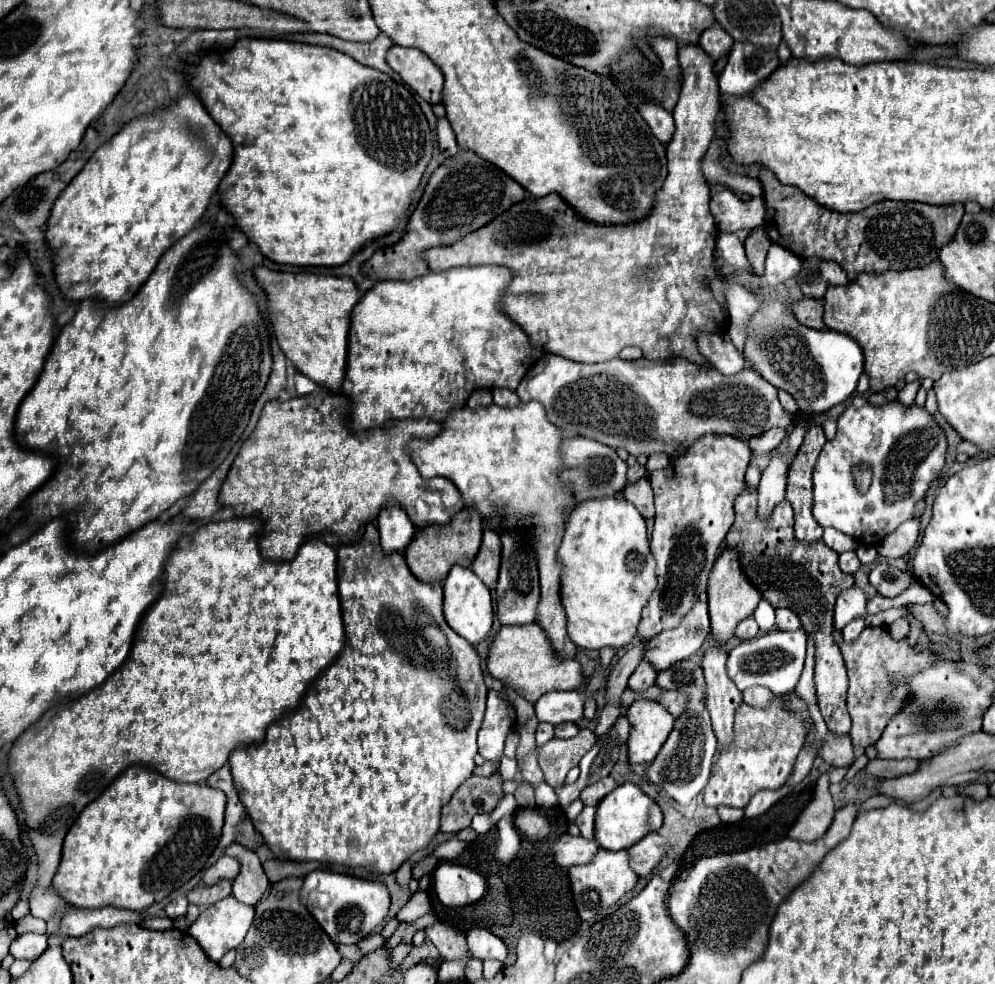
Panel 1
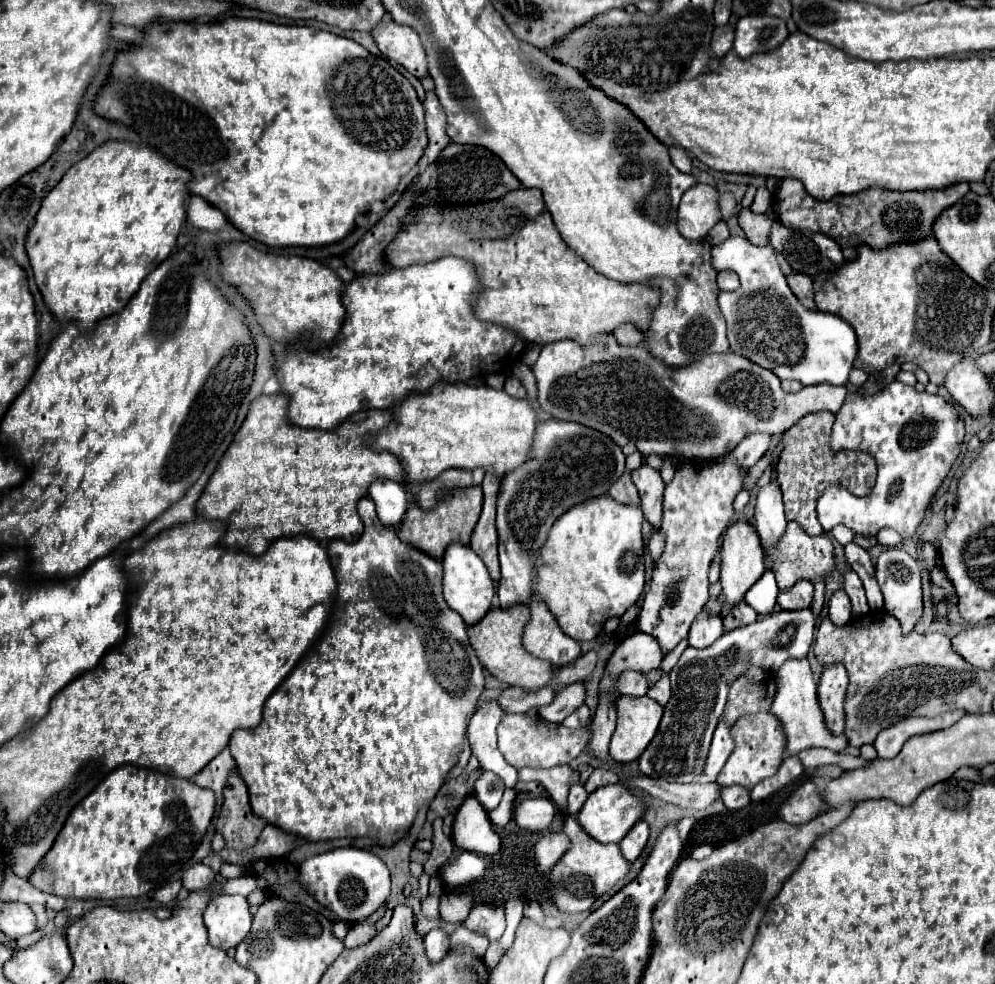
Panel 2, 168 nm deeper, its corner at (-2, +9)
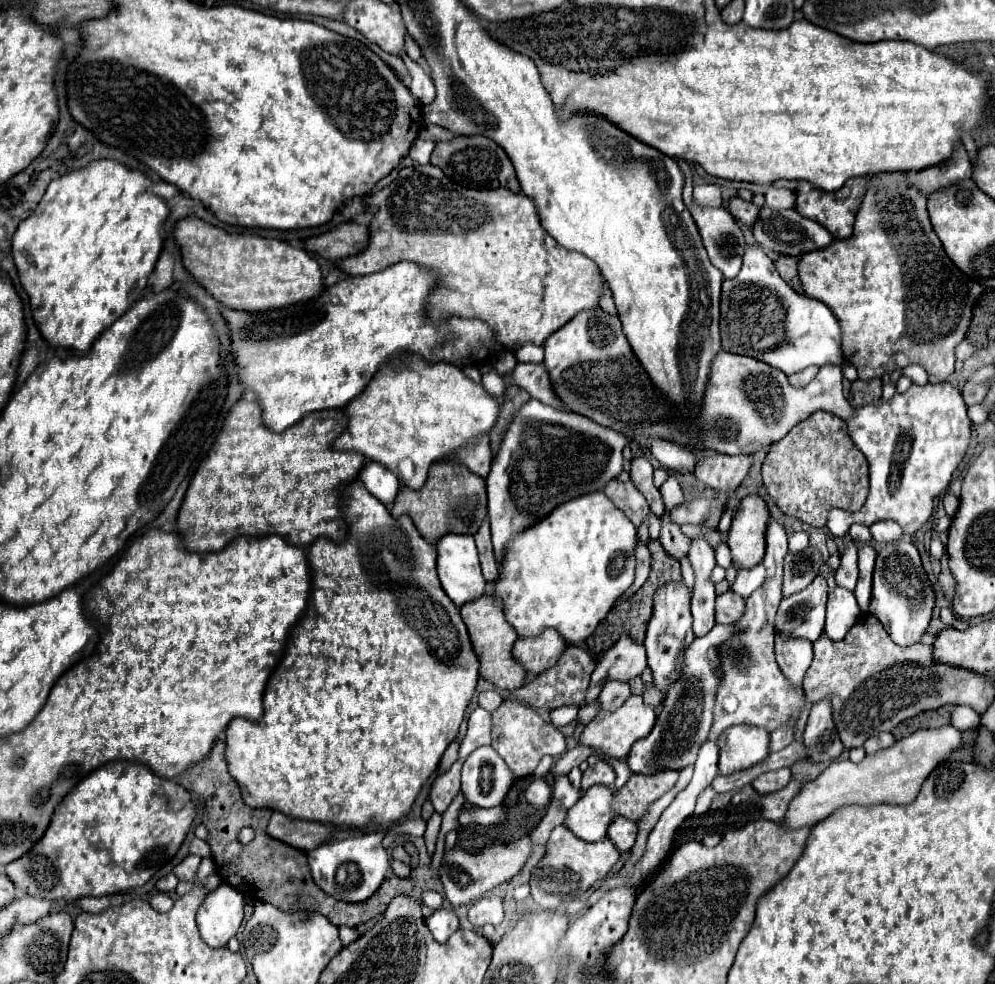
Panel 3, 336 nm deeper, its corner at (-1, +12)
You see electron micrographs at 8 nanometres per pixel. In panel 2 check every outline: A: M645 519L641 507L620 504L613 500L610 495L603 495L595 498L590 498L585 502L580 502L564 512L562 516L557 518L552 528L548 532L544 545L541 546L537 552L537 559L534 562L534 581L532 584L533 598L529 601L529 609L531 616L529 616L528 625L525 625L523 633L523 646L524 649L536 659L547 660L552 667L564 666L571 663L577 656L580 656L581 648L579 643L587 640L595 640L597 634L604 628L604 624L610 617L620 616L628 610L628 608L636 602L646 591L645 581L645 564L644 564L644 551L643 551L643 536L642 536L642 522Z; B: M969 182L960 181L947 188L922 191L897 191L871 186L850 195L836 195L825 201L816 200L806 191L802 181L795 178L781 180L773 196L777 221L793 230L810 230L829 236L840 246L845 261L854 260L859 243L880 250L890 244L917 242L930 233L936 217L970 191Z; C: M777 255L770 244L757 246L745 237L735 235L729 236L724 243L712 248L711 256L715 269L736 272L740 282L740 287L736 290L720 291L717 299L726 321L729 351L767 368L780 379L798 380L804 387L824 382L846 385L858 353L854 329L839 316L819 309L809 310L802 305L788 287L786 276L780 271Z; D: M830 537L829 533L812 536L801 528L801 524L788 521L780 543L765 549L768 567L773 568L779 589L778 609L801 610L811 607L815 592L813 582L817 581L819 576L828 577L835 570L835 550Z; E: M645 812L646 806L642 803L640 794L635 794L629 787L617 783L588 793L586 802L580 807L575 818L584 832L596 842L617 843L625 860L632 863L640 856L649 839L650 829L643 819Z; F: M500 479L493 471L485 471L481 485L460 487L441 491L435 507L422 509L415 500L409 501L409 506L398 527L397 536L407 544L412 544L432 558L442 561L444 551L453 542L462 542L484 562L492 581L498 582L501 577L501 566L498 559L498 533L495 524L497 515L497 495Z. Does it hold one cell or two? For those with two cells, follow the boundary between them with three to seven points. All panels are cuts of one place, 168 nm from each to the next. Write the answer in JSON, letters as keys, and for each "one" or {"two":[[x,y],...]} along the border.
{"A":{"two":[[533,598],[536,598],[544,605],[562,631],[579,642]]},"B":"one","C":"one","D":{"two":[[812,583],[802,578],[798,579],[789,588],[779,591]]},"E":{"two":[[642,819],[628,831],[616,842]]},"F":{"two":[[481,485],[482,507],[473,527],[469,544]]}}

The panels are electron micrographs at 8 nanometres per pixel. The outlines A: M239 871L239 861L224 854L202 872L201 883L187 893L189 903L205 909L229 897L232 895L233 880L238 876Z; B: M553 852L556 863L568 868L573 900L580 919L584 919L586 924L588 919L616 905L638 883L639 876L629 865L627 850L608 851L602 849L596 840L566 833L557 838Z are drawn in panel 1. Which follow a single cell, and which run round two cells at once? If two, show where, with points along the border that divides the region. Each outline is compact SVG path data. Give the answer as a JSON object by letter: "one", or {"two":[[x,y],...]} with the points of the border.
{"A":{"two":[[232,880],[223,879],[210,885],[200,884]]},"B":{"two":[[600,847],[588,863],[577,864],[568,868]]}}

